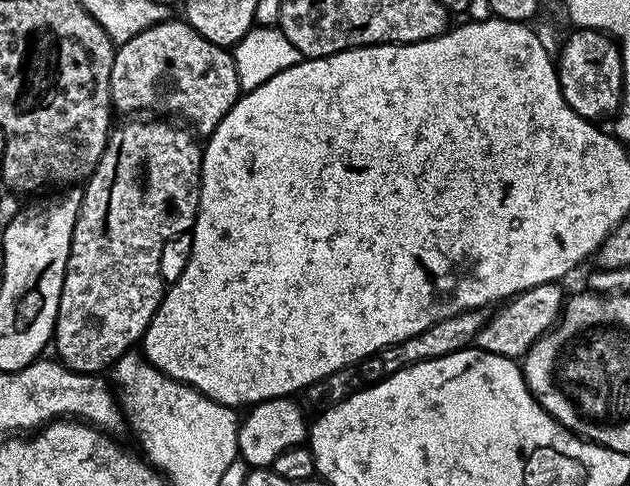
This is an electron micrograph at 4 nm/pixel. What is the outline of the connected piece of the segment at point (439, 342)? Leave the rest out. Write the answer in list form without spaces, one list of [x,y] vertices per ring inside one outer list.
[[[485,308],[469,309],[463,313],[452,315],[448,319],[440,319],[440,323],[420,331],[420,335],[412,335],[400,343],[376,351],[371,357],[365,357],[356,363],[352,363],[349,372],[351,374],[358,373],[357,388],[367,389],[404,367],[424,363],[428,359],[440,359],[444,355],[467,348],[477,338],[478,332],[486,326],[488,320],[488,313],[486,312]]]

